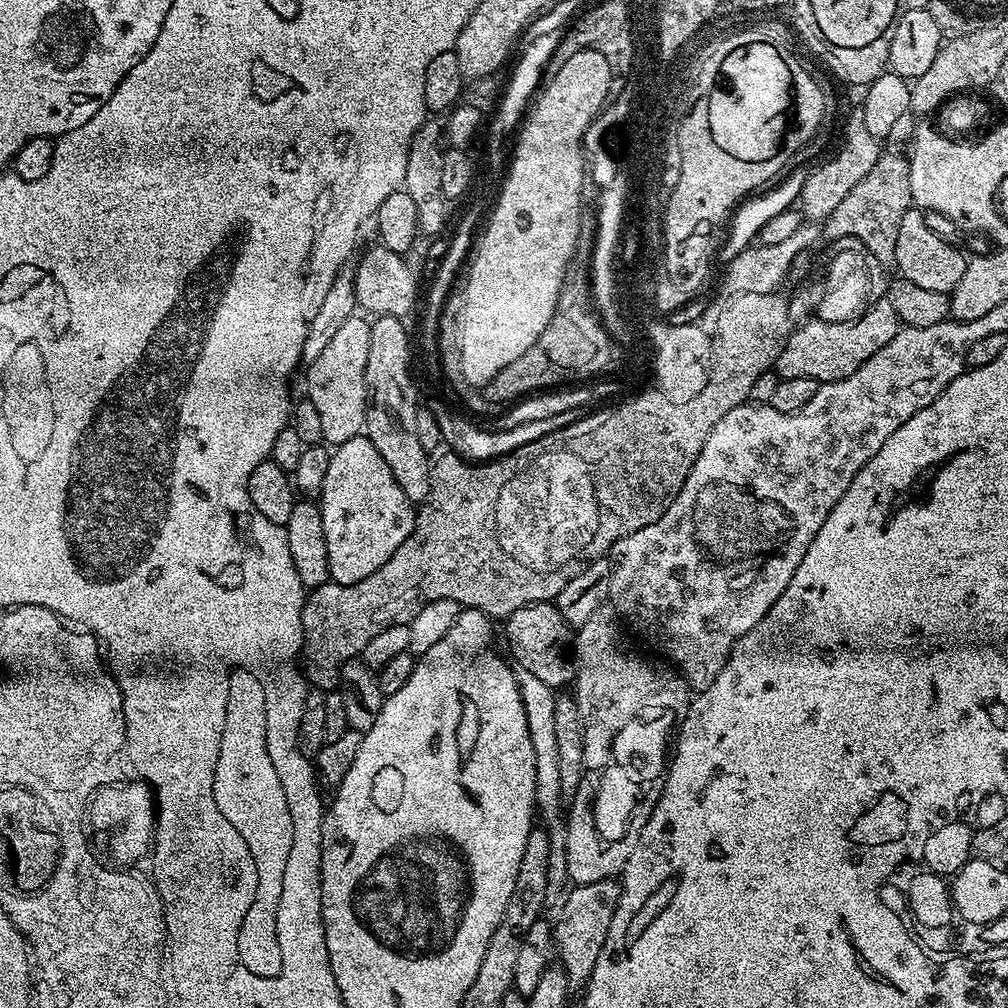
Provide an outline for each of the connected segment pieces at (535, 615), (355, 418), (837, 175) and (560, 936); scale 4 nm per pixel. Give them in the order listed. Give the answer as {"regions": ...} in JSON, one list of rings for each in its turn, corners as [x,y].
{"regions":[[[[541,602],[522,606],[503,621],[502,628],[508,639],[508,648],[516,659],[515,667],[521,673],[524,671],[548,688],[560,688],[563,684],[573,683],[574,668],[570,663],[570,653],[574,648],[574,632],[562,618],[555,603]]],[[[363,315],[346,318],[346,322],[327,343],[317,359],[307,365],[308,392],[306,399],[314,402],[322,422],[323,443],[335,446],[350,442],[364,430],[368,391],[366,390],[366,358],[370,354],[371,323]]],[[[852,110],[848,116],[848,125],[844,128],[844,145],[837,150],[836,156],[830,157],[825,164],[818,165],[816,169],[813,167],[809,171],[800,191],[799,211],[812,222],[827,220],[834,206],[838,206],[838,202],[842,202],[842,198],[846,198],[846,194],[850,194],[850,190],[854,190],[854,186],[858,186],[858,182],[862,182],[862,178],[870,174],[870,170],[874,168],[874,162],[878,162],[882,154],[880,147],[874,134],[866,130],[866,122],[862,114],[858,110]]],[[[611,879],[577,884],[571,890],[573,892],[565,898],[560,908],[560,917],[554,920],[554,952],[559,967],[566,974],[569,989],[576,990],[576,987],[579,989],[587,985],[592,977],[594,962],[598,962],[598,954],[602,954],[606,933],[610,931],[610,918],[614,918],[614,910],[618,906],[620,885]]]]}

